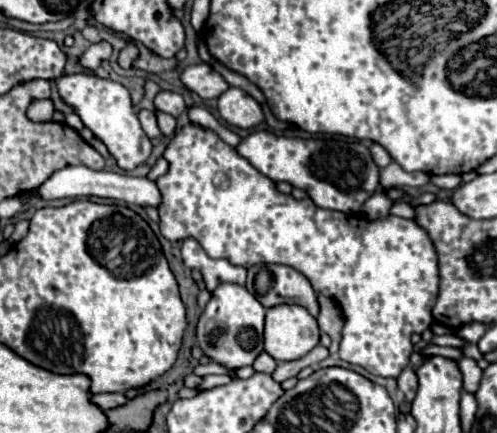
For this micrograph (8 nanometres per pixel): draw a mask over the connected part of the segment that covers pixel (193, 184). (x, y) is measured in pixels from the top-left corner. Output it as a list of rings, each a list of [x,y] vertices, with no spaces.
[[[193,122],[185,124],[181,130],[175,132],[175,136],[171,138],[169,146],[163,152],[163,158],[169,162],[169,172],[159,176],[155,180],[155,184],[159,186],[161,198],[163,202],[159,204],[159,228],[161,234],[171,240],[171,242],[181,242],[185,238],[195,238],[201,248],[211,256],[211,258],[225,258],[235,266],[243,266],[243,268],[251,268],[255,264],[267,262],[267,264],[283,264],[283,266],[291,266],[297,272],[301,272],[305,278],[309,278],[311,286],[315,292],[325,294],[329,298],[333,298],[337,304],[341,304],[343,316],[345,316],[345,326],[343,326],[343,340],[341,340],[341,348],[339,348],[339,356],[341,360],[349,362],[349,364],[357,364],[363,366],[367,372],[375,374],[375,376],[391,376],[397,378],[409,364],[409,354],[413,352],[413,344],[411,344],[411,334],[413,332],[423,332],[431,326],[433,316],[431,316],[431,308],[435,306],[437,300],[437,290],[439,290],[439,272],[437,272],[437,254],[433,248],[433,242],[429,240],[429,234],[415,224],[413,220],[405,220],[399,216],[387,216],[379,222],[367,222],[367,218],[363,216],[349,216],[337,210],[323,210],[319,206],[315,206],[315,202],[311,202],[311,198],[303,198],[303,200],[295,200],[291,194],[283,194],[277,190],[277,184],[271,182],[267,176],[259,174],[259,170],[255,170],[243,156],[235,154],[235,148],[231,148],[229,144],[225,144],[213,130],[197,126]]]

